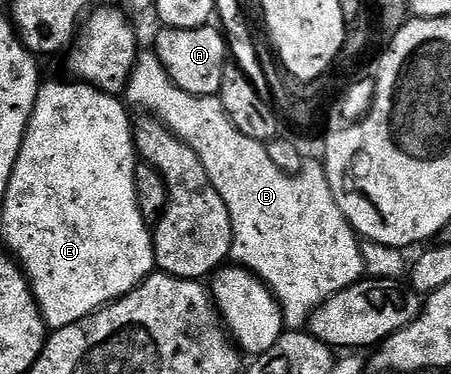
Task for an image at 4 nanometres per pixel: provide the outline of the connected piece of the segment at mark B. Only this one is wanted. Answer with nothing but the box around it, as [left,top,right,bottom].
[123,51,366,329]

